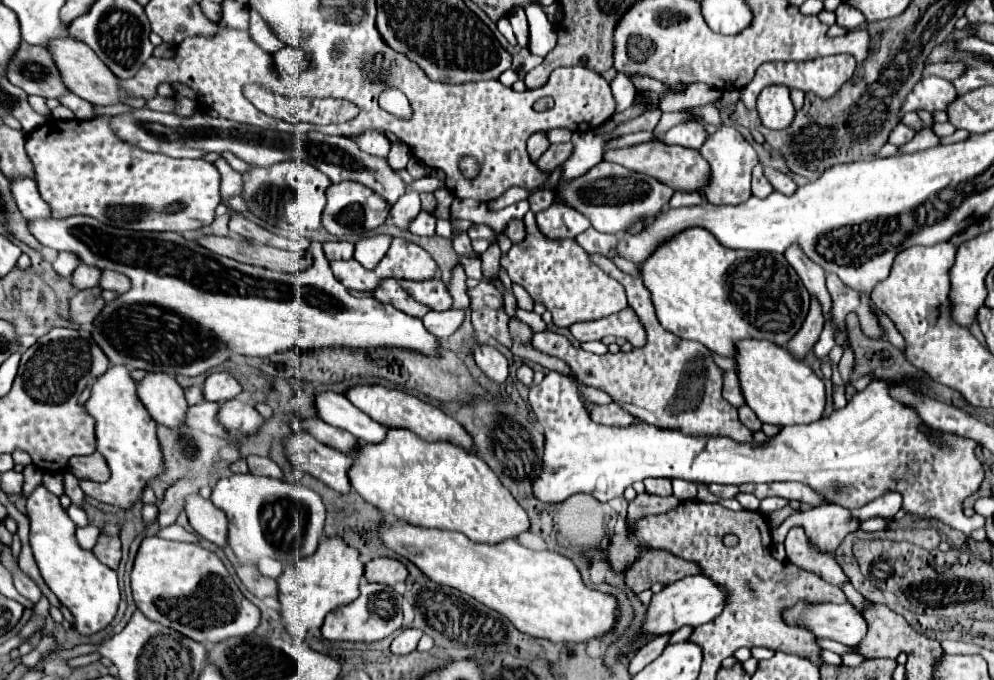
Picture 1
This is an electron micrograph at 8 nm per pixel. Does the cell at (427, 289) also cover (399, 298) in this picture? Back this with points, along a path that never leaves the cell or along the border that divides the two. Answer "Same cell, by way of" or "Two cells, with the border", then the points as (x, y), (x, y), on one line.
Two cells, with the border (398, 281), (398, 284), (410, 296), (426, 304), (431, 310)

